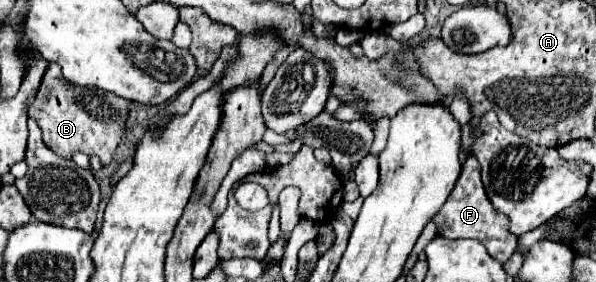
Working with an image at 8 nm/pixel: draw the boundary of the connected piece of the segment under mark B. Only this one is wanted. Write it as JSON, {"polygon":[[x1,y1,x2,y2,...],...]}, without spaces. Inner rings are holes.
{"polygon":[[49,64,43,74,43,82,37,90,35,102,29,106,29,118,33,118,43,130,43,142,59,156,69,158,75,152,97,156,103,166,111,164,119,142,125,136,125,120,129,116,129,100,117,98,105,90,81,88,67,82,59,64]]}

